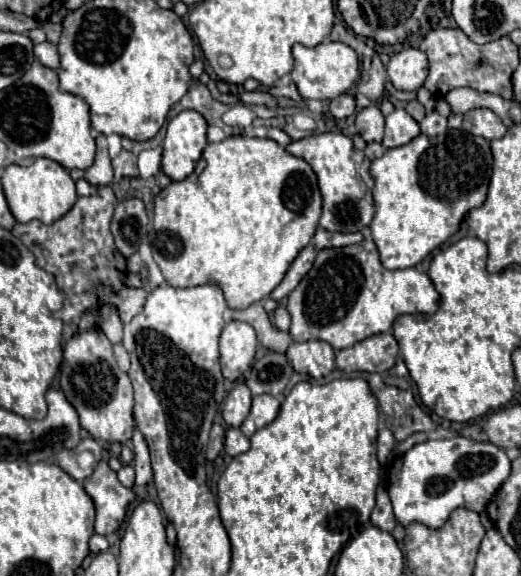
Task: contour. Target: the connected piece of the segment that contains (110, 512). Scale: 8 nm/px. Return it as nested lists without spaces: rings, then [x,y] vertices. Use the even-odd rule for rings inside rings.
[[[104,460],[98,462],[94,474],[86,478],[82,486],[96,506],[94,532],[96,534],[116,532],[126,516],[126,506],[132,500],[132,492],[118,482],[116,472]]]

